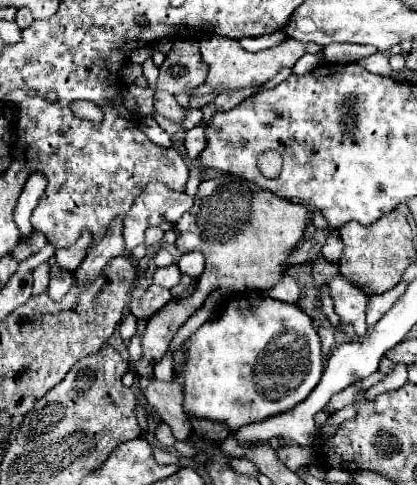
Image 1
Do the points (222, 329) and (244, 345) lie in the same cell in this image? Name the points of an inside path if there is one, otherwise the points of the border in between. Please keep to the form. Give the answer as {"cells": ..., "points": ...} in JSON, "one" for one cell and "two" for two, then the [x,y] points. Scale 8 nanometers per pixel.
{"cells":"one","points":[[242,344]]}

